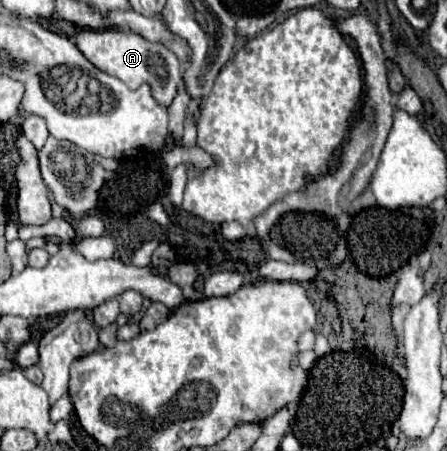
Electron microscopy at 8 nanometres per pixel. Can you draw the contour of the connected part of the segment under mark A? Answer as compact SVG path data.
M83 28L75 36L75 44L83 52L83 56L99 70L121 78L131 90L139 88L143 82L149 82L153 86L155 100L165 106L171 104L181 78L181 64L175 54L171 54L171 50L167 50L167 46L163 46L161 42L147 42L141 34L135 34L131 30Z

